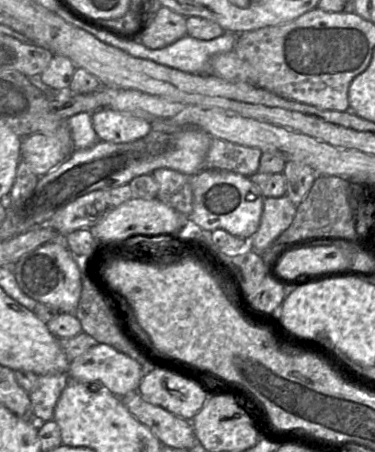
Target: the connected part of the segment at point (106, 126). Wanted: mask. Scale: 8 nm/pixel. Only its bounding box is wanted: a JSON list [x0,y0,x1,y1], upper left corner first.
[91,108,151,143]

